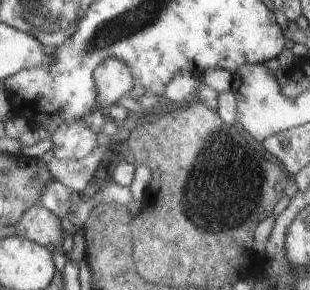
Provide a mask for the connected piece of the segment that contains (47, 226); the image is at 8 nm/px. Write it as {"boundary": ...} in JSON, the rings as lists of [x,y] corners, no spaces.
{"boundary":[[[34,204],[16,224],[16,235],[51,247],[62,241],[66,233],[60,217],[40,204]]]}

